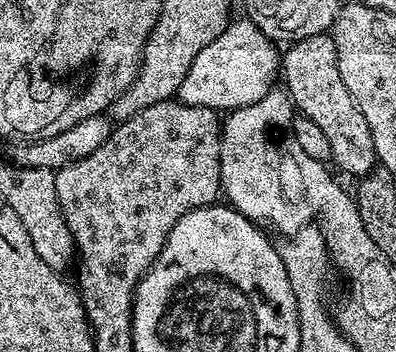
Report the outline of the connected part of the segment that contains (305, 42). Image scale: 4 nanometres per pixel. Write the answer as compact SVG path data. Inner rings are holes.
M333 34L304 37L299 39L297 43L289 44L280 59L280 75L281 78L286 78L284 87L297 114L303 115L305 119L316 121L316 125L324 132L324 137L328 137L328 141L332 144L333 166L338 166L340 170L354 175L353 177L370 174L378 163L376 145L372 141L372 129L368 129L368 121L364 117L364 113L360 113L352 93L348 93L348 85L344 85L344 77L340 77L338 54Z

